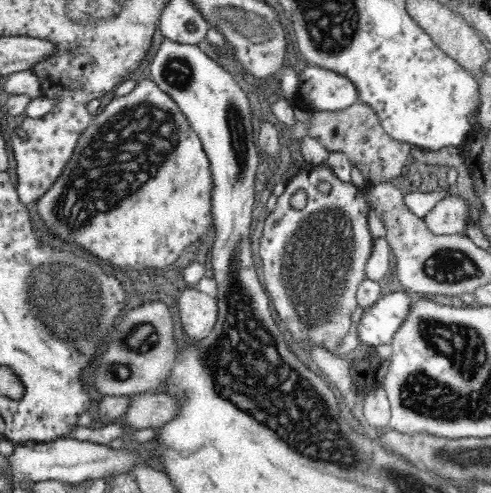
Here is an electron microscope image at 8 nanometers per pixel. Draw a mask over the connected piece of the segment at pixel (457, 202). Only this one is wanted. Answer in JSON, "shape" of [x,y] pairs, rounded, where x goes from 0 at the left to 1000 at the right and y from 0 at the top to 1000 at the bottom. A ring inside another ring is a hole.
{"shape":[[[923,391],[864,438],[876,471],[888,477],[947,477],[957,444],[957,414]]]}

